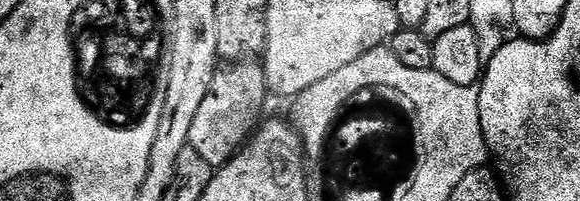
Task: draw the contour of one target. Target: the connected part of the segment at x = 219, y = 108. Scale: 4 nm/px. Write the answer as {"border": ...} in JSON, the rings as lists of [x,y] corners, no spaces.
{"border":[[[233,62],[228,65],[229,72],[219,70],[211,82],[211,90],[207,98],[203,98],[203,106],[199,106],[199,114],[195,114],[195,122],[191,125],[189,147],[202,155],[211,167],[222,168],[237,155],[239,149],[252,137],[262,123],[261,111],[265,108],[265,70],[257,62]]]}

